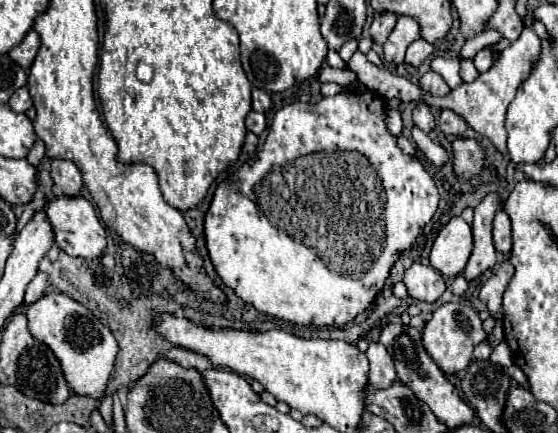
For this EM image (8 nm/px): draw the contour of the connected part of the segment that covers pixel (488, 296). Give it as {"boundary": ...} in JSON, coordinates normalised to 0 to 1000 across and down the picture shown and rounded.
{"boundary":[[[905,598],[905,603],[894,612],[891,630],[887,630],[884,640],[876,640],[873,654],[869,654],[869,658],[862,663],[862,672],[858,672],[858,691],[873,704],[873,714],[876,714],[876,723],[880,723],[884,737],[898,737],[898,732],[901,732],[898,691],[901,691],[901,672],[905,672],[905,663],[909,663],[919,626],[923,626],[923,617],[916,612],[912,598]]]}

